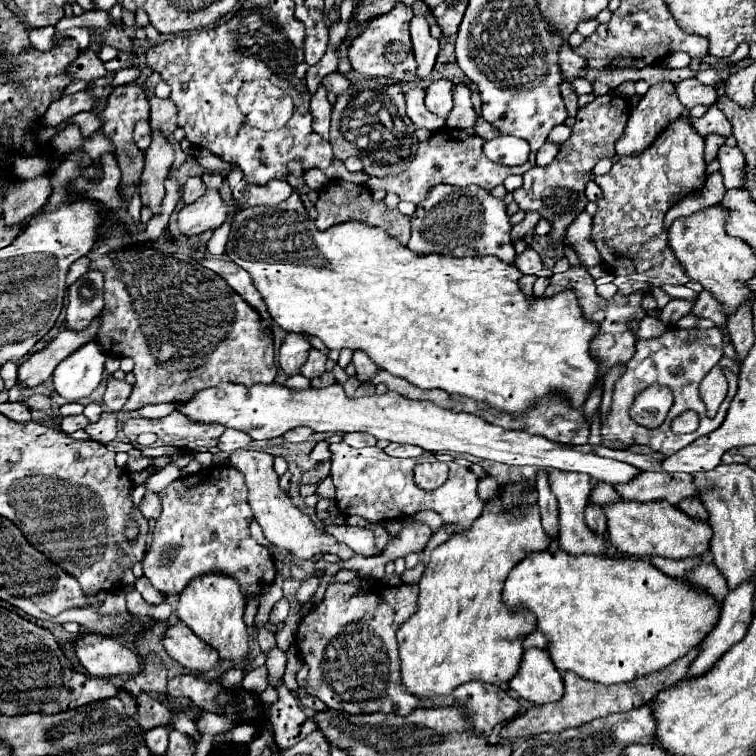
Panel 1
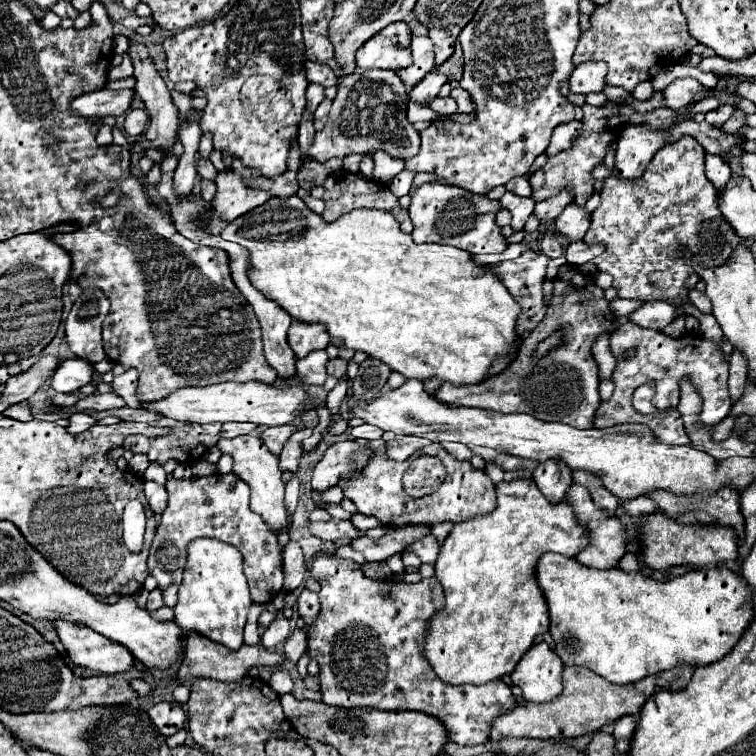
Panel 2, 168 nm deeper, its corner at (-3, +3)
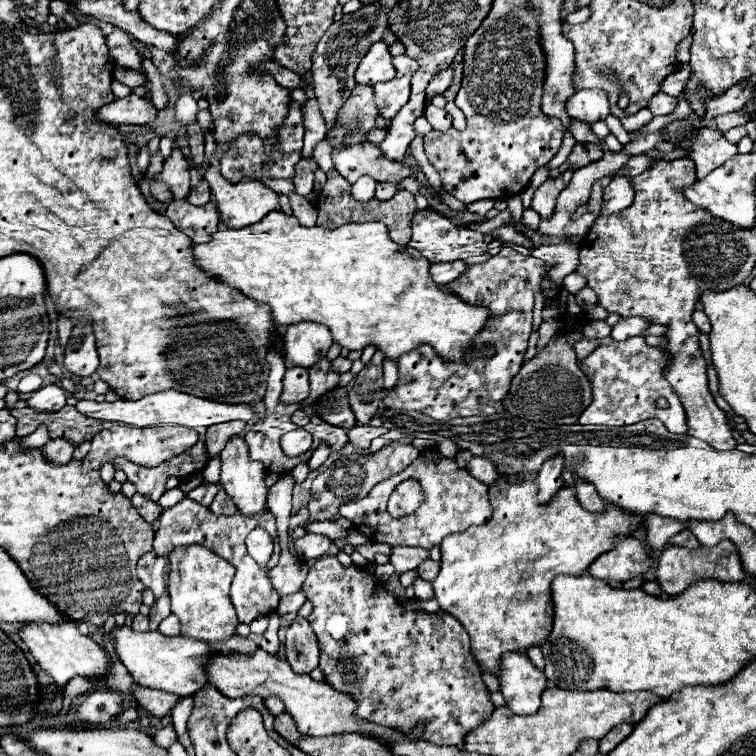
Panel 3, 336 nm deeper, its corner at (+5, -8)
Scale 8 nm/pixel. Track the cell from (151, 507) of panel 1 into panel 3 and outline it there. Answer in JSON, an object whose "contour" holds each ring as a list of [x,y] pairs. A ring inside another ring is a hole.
{"contour":[[[139,492],[133,494],[131,502],[133,502],[133,506],[139,510],[139,514],[141,514],[149,524],[153,524],[153,522],[159,518],[159,514],[161,514],[161,506],[159,506],[157,502],[149,500],[147,496],[139,494]]]}

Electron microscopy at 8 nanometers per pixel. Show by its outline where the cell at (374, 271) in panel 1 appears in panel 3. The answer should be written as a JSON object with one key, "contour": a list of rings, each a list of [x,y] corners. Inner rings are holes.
{"contour":[[[273,210],[257,224],[217,230],[211,236],[211,242],[195,246],[195,260],[207,274],[231,284],[255,302],[267,304],[277,326],[319,322],[331,330],[333,342],[341,348],[363,350],[371,344],[393,362],[421,344],[433,346],[447,362],[463,362],[463,346],[471,344],[489,318],[489,308],[471,306],[457,294],[445,292],[435,284],[429,274],[431,262],[401,250],[401,246],[389,238],[387,226],[379,222],[351,222],[339,228],[305,228],[295,216]]]}

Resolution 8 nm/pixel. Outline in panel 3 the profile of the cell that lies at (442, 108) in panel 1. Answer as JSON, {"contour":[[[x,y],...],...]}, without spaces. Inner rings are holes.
{"contour":[[[429,104],[425,108],[425,118],[433,126],[433,130],[447,130],[447,128],[451,128],[451,116],[447,114],[445,108],[435,108],[433,104]]]}

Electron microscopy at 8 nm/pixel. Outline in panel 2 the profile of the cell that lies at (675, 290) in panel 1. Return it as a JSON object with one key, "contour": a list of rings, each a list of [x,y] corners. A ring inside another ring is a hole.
{"contour":[[[697,289],[689,291],[689,301],[701,311],[701,313],[711,313],[711,301],[705,293],[699,293]]]}

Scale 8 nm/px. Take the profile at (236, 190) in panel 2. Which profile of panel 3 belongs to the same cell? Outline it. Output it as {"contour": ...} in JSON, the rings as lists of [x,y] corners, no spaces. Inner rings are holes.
{"contour":[[[213,166],[207,168],[205,180],[207,180],[209,186],[211,186],[211,192],[213,192],[213,198],[215,198],[219,216],[221,216],[221,222],[223,222],[227,228],[243,228],[243,226],[249,226],[249,224],[259,222],[259,220],[261,220],[265,214],[269,214],[271,210],[281,210],[277,194],[275,194],[271,188],[263,186],[261,182],[257,182],[257,180],[243,180],[243,182],[239,182],[239,184],[231,184],[231,182],[223,180],[221,172],[219,172],[217,168],[213,168]]]}

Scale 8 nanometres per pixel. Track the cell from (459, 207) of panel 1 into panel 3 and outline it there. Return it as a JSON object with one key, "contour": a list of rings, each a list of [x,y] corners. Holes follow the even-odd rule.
{"contour":[[[425,208],[425,210],[417,210],[413,216],[411,216],[411,230],[413,230],[413,236],[411,236],[411,242],[409,246],[411,248],[417,248],[419,254],[427,252],[427,248],[439,248],[445,244],[445,254],[437,254],[437,256],[425,256],[429,262],[455,262],[455,260],[465,260],[469,256],[475,256],[475,254],[485,254],[487,252],[487,242],[485,242],[485,236],[477,230],[471,230],[469,226],[455,226],[451,222],[451,218],[435,212],[433,208]]]}

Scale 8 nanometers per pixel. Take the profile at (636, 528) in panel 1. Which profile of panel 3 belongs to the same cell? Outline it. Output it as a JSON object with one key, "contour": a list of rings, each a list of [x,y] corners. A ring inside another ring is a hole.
{"contour":[[[721,540],[713,548],[699,546],[699,548],[691,550],[691,548],[683,548],[683,546],[667,546],[657,558],[655,578],[663,592],[675,596],[675,594],[683,592],[689,584],[699,582],[703,578],[715,578],[721,582],[743,582],[745,572],[741,568],[741,560],[739,560],[739,552],[737,552],[735,544],[731,544],[731,540]],[[735,570],[737,570],[737,574],[735,574]]]}

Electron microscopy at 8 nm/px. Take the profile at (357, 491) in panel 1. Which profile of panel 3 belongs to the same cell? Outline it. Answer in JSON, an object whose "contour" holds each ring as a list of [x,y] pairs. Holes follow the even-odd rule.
{"contour":[[[425,450],[413,464],[409,464],[403,472],[379,482],[363,500],[351,500],[339,508],[339,514],[349,518],[353,526],[363,532],[371,542],[383,542],[389,546],[421,546],[431,548],[441,544],[441,540],[449,534],[463,532],[473,524],[485,524],[491,518],[491,504],[489,504],[489,488],[475,480],[467,470],[459,468],[455,460],[443,458],[437,450]],[[417,478],[425,490],[425,502],[409,516],[393,518],[387,512],[387,500],[393,488],[407,480]]]}

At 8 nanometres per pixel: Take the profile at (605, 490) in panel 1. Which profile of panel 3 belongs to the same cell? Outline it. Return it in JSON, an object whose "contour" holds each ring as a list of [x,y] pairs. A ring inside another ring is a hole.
{"contour":[[[647,514],[647,518],[643,518],[643,526],[645,526],[645,536],[647,536],[647,546],[653,552],[659,552],[669,542],[671,536],[685,530],[683,522],[677,522],[665,516],[655,516],[655,514]]]}

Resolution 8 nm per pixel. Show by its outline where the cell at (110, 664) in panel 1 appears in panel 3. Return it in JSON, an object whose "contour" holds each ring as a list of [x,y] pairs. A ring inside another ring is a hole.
{"contour":[[[31,622],[21,628],[21,638],[29,646],[33,658],[39,662],[39,666],[53,676],[53,680],[59,686],[65,686],[71,678],[83,676],[83,678],[101,678],[111,668],[111,658],[107,652],[91,638],[79,634],[75,624],[47,624],[47,622]]]}

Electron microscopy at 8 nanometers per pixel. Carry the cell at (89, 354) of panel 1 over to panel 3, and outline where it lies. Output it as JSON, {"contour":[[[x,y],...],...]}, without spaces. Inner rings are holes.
{"contour":[[[49,384],[41,390],[37,390],[33,396],[27,398],[27,404],[33,408],[33,410],[45,410],[45,412],[57,412],[65,406],[65,390],[59,388],[57,384]]]}

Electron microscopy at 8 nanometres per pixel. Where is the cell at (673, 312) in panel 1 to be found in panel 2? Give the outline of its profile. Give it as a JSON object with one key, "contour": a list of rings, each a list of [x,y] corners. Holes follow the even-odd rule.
{"contour":[[[649,301],[643,303],[643,307],[639,307],[637,311],[633,311],[629,315],[629,321],[633,321],[639,327],[663,331],[663,327],[667,327],[673,321],[673,317],[675,317],[673,305],[667,305],[665,301]]]}

